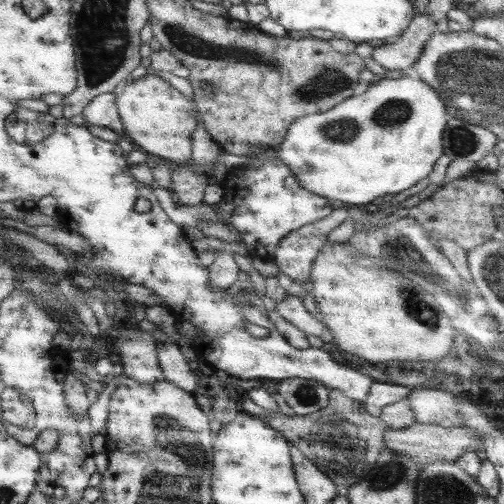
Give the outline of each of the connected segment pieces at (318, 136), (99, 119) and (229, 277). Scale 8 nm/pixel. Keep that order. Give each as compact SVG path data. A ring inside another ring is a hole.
M401 72L401 76L397 79L383 76L381 79L375 79L372 83L367 84L361 94L350 94L349 98L343 99L325 112L295 118L293 123L287 126L285 137L283 137L283 140L276 147L276 157L285 164L285 167L295 177L300 187L305 188L307 192L327 199L332 205L355 204L355 206L361 206L361 204L369 204L371 198L379 198L379 196L385 196L385 194L397 194L401 190L413 186L413 184L427 177L432 172L434 162L439 158L439 155L443 154L441 135L443 135L447 118L445 104L441 102L441 98L437 96L437 92L429 84L423 84L421 80L409 78L403 72Z
M103 93L93 96L80 112L89 126L103 126L113 130L118 137L126 138L120 118L115 108L115 93Z
M214 250L214 260L207 267L209 286L213 290L234 289L237 283L239 267L235 264L235 255L227 250Z

